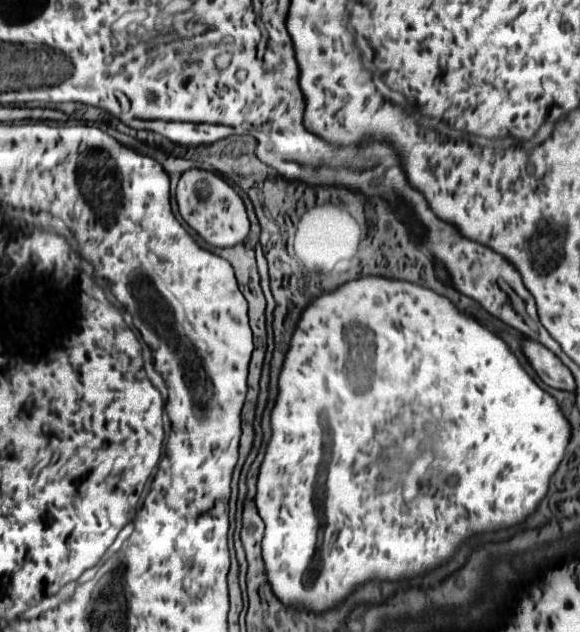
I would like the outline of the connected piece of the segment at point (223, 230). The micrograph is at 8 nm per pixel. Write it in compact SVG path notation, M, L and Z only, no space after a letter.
M188 169L182 173L176 187L176 201L182 219L210 245L234 247L248 235L248 215L240 195L214 171Z

